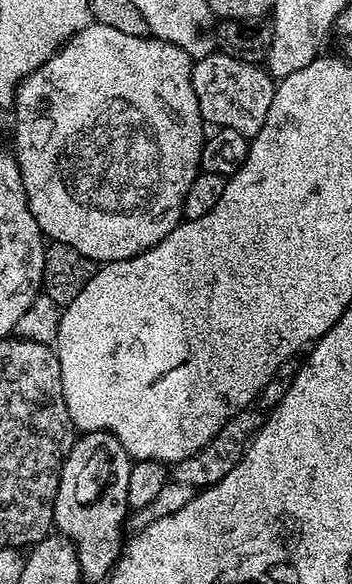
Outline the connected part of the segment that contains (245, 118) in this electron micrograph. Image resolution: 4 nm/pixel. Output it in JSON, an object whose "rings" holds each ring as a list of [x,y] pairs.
{"rings":[[[221,51],[194,61],[191,66],[193,94],[197,94],[197,106],[208,125],[232,128],[245,137],[253,137],[265,126],[265,114],[273,106],[276,81],[266,67],[249,62],[237,62]]]}

